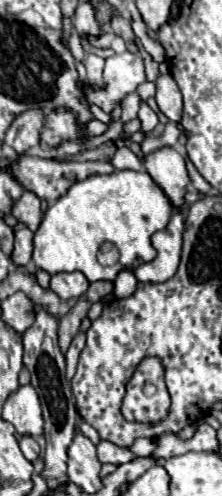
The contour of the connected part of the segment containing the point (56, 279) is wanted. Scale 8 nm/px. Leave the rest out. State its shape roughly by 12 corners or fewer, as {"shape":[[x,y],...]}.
{"shape":[[78,271],[56,273],[50,289],[62,299],[80,297],[90,281]]}

